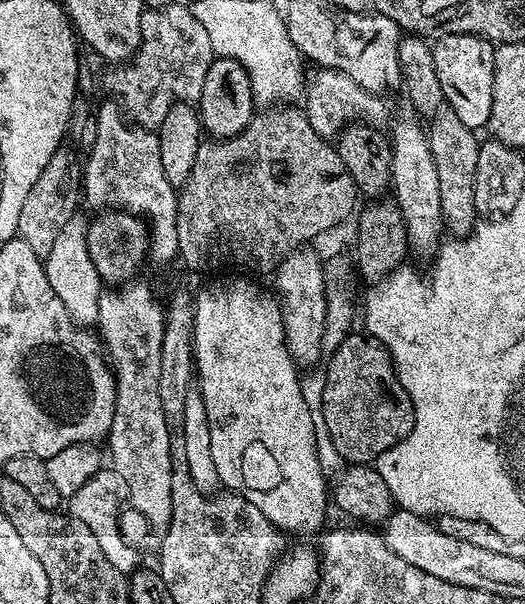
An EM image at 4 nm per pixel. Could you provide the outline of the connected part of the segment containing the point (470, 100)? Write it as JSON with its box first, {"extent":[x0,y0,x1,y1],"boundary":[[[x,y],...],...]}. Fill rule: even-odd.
{"extent":[432,34,495,130],"boundary":[[[447,34],[436,37],[432,41],[433,57],[435,58],[435,75],[439,77],[439,86],[443,86],[446,105],[455,110],[455,115],[463,121],[463,126],[481,130],[488,125],[491,118],[491,86],[495,82],[493,73],[494,45],[481,36],[471,34]]]}

